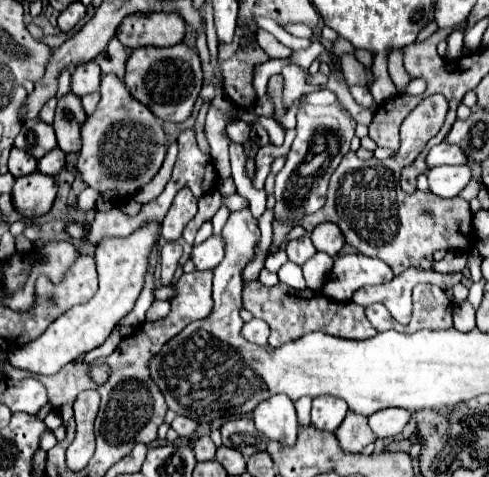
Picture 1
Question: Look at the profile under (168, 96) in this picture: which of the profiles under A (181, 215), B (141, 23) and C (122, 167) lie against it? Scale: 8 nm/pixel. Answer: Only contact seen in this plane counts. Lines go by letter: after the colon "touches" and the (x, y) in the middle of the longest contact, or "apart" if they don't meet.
A: apart
B: touches (156, 46)
C: touches (140, 101)

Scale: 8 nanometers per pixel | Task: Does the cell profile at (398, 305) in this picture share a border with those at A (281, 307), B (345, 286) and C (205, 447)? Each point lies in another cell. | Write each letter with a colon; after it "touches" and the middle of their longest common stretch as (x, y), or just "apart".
A: touches (357, 303)
B: touches (371, 284)
C: apart

